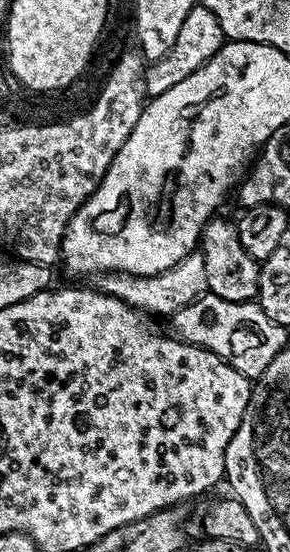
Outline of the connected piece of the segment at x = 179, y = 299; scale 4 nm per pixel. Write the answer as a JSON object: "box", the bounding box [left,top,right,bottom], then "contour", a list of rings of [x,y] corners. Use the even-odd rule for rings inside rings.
{"box":[96,249,208,317],"contour":[[[195,249],[188,257],[184,257],[167,271],[158,275],[128,275],[118,272],[107,272],[100,275],[96,281],[97,290],[106,295],[115,296],[132,305],[138,311],[145,311],[151,316],[166,315],[173,317],[184,305],[192,305],[202,295],[207,294],[208,272],[204,269],[204,257],[201,250]]]}

